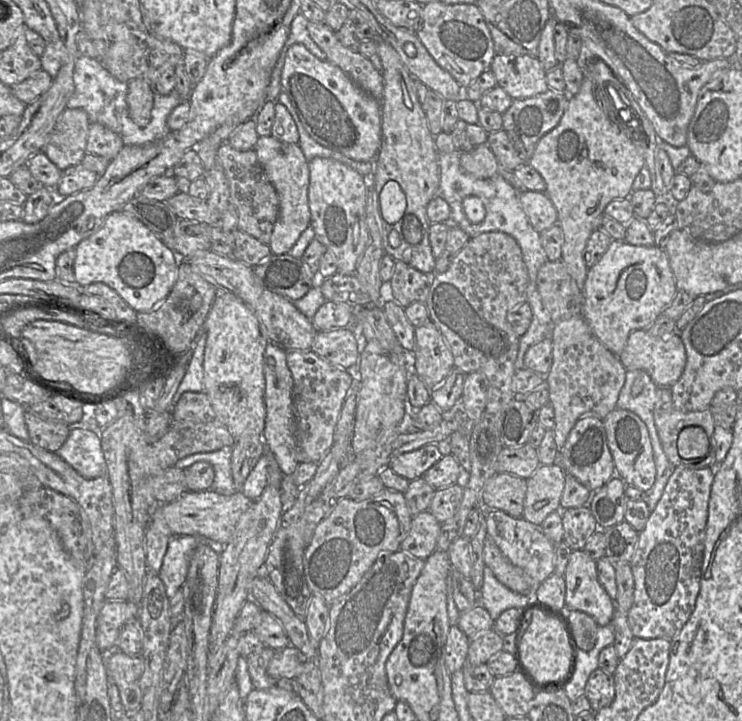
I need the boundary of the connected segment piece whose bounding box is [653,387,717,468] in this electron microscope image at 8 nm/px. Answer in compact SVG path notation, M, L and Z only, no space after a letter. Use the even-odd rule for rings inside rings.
M660 387L653 413L663 450L675 467L704 468L717 466L715 461L716 443L713 437L716 423L709 408L701 411L681 411L673 403L670 387ZM688 426L702 427L709 437L710 451L702 459L685 459L678 453L679 433Z

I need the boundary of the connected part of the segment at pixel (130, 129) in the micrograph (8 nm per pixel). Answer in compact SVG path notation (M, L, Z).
M74 64L73 69L74 91L70 97L67 108L80 108L86 111L91 123L100 123L113 132L119 134L125 146L145 145L164 139L170 132L167 118L171 111L181 104L183 100L175 91L168 95L154 94L154 103L151 110L151 119L147 126L140 127L134 123L129 115L126 101L127 84L112 76L101 64L86 64L86 68Z

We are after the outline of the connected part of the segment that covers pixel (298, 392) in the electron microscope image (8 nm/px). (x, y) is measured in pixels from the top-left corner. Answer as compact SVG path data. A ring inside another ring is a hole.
M311 350L287 351L286 361L293 378L296 461L318 464L334 443L335 427L353 378L347 370L329 364Z

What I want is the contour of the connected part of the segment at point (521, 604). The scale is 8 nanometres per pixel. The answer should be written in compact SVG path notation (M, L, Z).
M488 567L484 568L479 603L486 608L493 620L507 609L524 608L533 598L534 595L525 596L512 591L503 585Z

